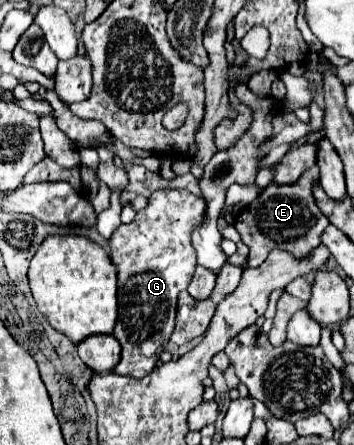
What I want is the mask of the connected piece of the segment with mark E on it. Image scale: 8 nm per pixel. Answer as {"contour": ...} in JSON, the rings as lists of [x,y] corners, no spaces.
{"contour":[[[315,165],[315,167],[307,169],[299,177],[299,181],[293,185],[271,183],[269,187],[265,187],[259,193],[259,197],[253,203],[249,203],[237,215],[235,229],[239,231],[241,241],[251,249],[251,253],[247,257],[249,267],[259,267],[265,261],[265,257],[269,255],[269,251],[275,247],[289,251],[293,257],[301,259],[321,243],[319,237],[321,237],[325,225],[329,225],[329,219],[319,211],[319,207],[315,205],[313,195],[311,195],[311,185],[317,179],[319,179],[319,169]]]}

